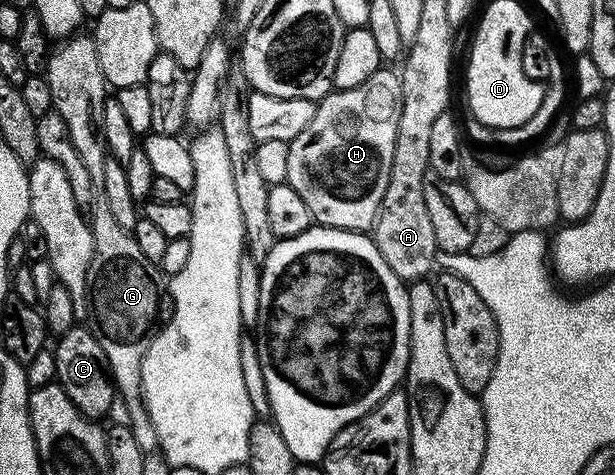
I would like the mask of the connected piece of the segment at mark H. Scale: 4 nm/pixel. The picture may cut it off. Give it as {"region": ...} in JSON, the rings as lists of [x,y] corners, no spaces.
{"region":[[[381,67],[369,79],[365,79],[365,83],[361,83],[352,89],[341,89],[332,91],[318,102],[315,107],[313,119],[305,127],[305,131],[301,131],[301,135],[297,135],[289,142],[289,175],[286,184],[293,187],[293,191],[297,191],[297,195],[301,195],[301,199],[305,199],[312,218],[320,225],[327,225],[330,229],[354,229],[356,231],[367,231],[375,224],[375,216],[379,213],[379,204],[381,199],[385,199],[385,187],[389,187],[389,170],[393,168],[393,147],[397,147],[397,135],[399,134],[399,124],[401,123],[401,107],[403,106],[403,79],[398,72],[395,73],[387,67]]]}

